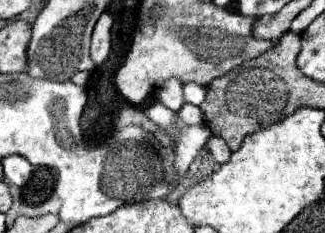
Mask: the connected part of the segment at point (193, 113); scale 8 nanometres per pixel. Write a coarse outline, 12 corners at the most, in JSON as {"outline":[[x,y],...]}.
{"outline":[[185,103],[177,115],[183,125],[203,125],[203,113]]}

